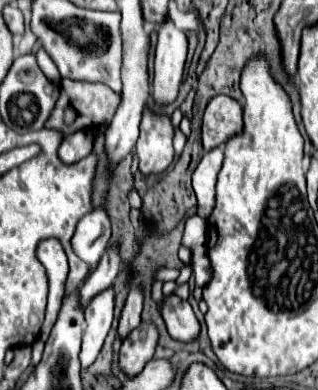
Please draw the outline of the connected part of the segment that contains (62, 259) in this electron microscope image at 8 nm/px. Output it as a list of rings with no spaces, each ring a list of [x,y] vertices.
[[[47,238],[39,242],[37,246],[37,258],[47,270],[49,280],[49,296],[47,296],[47,312],[41,328],[41,340],[47,340],[47,334],[51,332],[51,326],[55,324],[63,294],[65,294],[65,280],[69,274],[67,254],[57,238]]]

